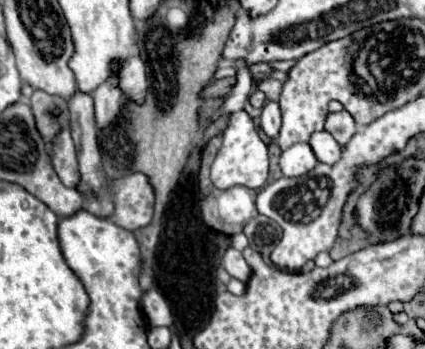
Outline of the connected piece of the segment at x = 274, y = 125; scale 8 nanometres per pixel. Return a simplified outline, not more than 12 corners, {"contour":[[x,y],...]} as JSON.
{"contour":[[273,101],[265,103],[261,129],[273,141],[281,129],[281,111]]}

